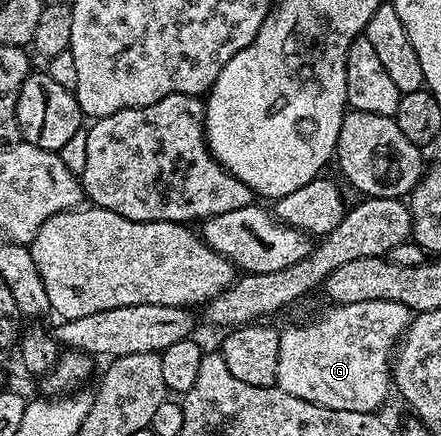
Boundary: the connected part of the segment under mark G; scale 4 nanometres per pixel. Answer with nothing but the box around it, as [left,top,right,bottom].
[276,300,410,413]

